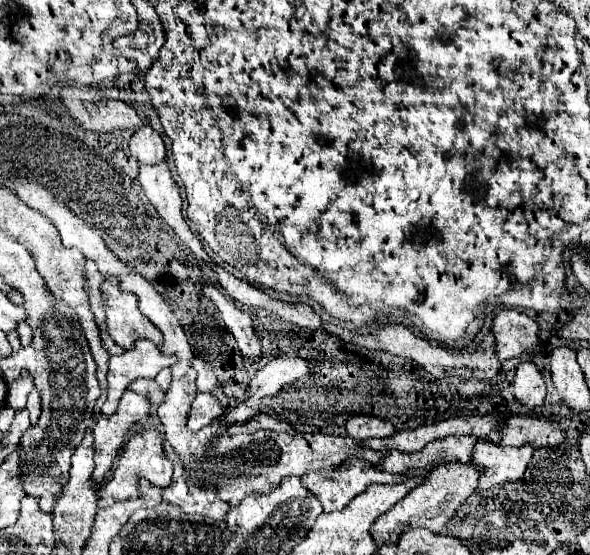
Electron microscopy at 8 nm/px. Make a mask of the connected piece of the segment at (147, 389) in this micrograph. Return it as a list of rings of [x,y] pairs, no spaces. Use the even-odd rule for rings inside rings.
[[[142,378],[142,380],[136,380],[134,384],[130,384],[130,390],[136,392],[136,394],[142,394],[150,400],[150,406],[152,410],[156,410],[158,404],[162,404],[164,400],[164,392],[158,388],[158,384],[154,380],[148,380],[148,378]]]

